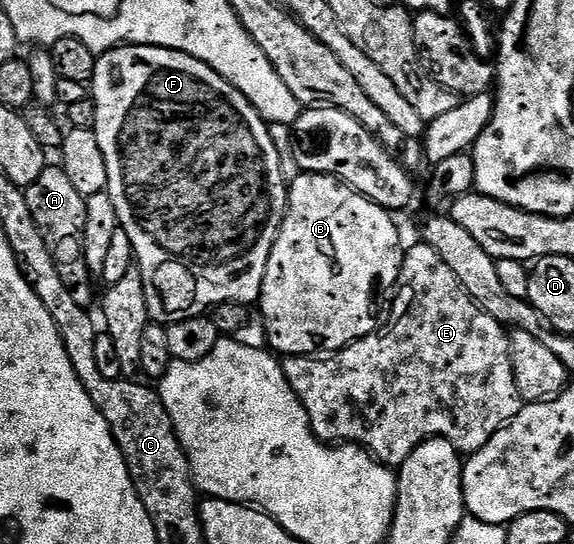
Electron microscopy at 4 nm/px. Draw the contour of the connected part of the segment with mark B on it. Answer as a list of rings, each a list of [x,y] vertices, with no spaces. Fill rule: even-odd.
[[[306,172],[291,181],[288,213],[274,242],[274,250],[270,250],[258,301],[260,316],[268,331],[267,347],[273,353],[284,358],[319,357],[338,352],[376,331],[381,319],[376,303],[383,292],[391,293],[397,287],[406,251],[405,245],[400,245],[400,228],[392,216],[389,209],[375,204],[336,176]]]

